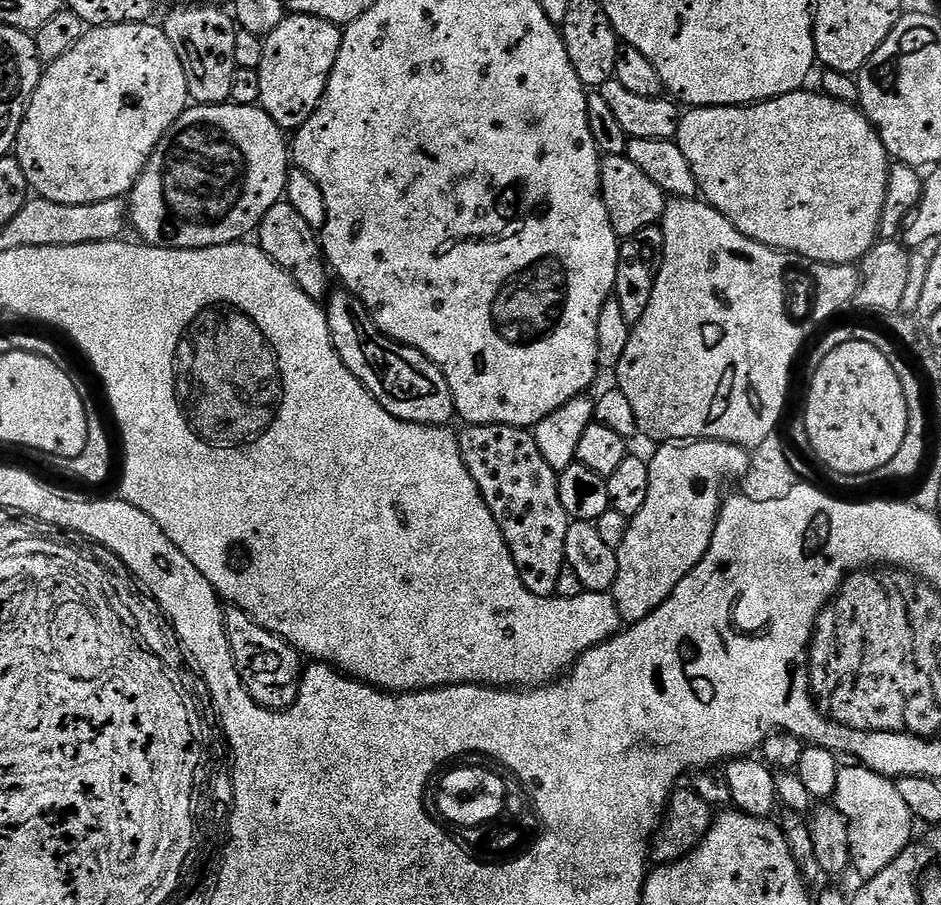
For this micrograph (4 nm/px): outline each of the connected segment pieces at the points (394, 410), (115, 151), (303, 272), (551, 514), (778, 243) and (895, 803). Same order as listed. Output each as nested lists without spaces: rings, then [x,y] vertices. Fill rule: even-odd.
[[[333,291],[327,297],[326,311],[334,350],[338,350],[350,374],[362,381],[371,390],[375,400],[400,421],[432,427],[449,425],[456,415],[453,395],[450,394],[450,386],[442,370],[418,350],[400,344],[385,332],[380,332],[356,293],[339,291]]]
[[[145,22],[89,27],[74,50],[41,71],[14,145],[14,155],[22,166],[22,174],[26,174],[28,187],[39,199],[86,206],[90,202],[106,202],[106,198],[127,197],[158,142],[189,107],[183,62],[163,27],[154,25]]]
[[[286,200],[276,203],[266,212],[266,217],[257,228],[256,238],[258,246],[263,249],[266,255],[275,261],[280,268],[286,269],[294,278],[296,285],[312,300],[317,302],[323,301],[329,293],[328,276],[330,280],[330,272],[327,263],[323,257],[323,249],[319,242],[317,231],[306,222],[302,215],[295,210]]]
[[[470,424],[461,429],[458,435],[466,470],[470,470],[470,478],[478,482],[478,490],[486,506],[490,506],[490,514],[494,514],[494,522],[498,522],[502,538],[506,538],[506,546],[514,558],[514,566],[518,566],[518,574],[522,582],[526,582],[526,590],[539,596],[555,596],[558,574],[562,574],[566,566],[566,530],[570,523],[566,510],[562,510],[562,498],[558,498],[558,473],[542,458],[529,429],[505,424]]]
[[[820,90],[808,91],[791,92],[773,100],[762,100],[759,104],[745,104],[731,108],[689,107],[680,117],[675,141],[682,154],[686,154],[690,170],[694,170],[699,195],[711,208],[721,212],[739,232],[746,234],[746,238],[775,248],[777,252],[787,252],[805,262],[855,265],[878,243],[882,206],[886,202],[890,157],[880,141],[879,134],[876,133],[876,127],[868,121],[868,117],[856,104],[843,104],[833,96],[824,95]]]
[[[848,762],[837,774],[834,803],[850,826],[851,867],[856,868],[861,878],[876,876],[898,858],[898,854],[909,851],[914,817],[902,794],[898,794],[895,779],[878,774],[859,762]]]

